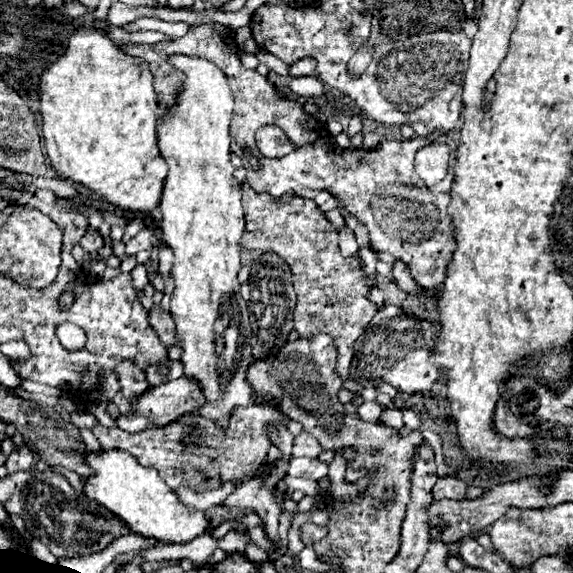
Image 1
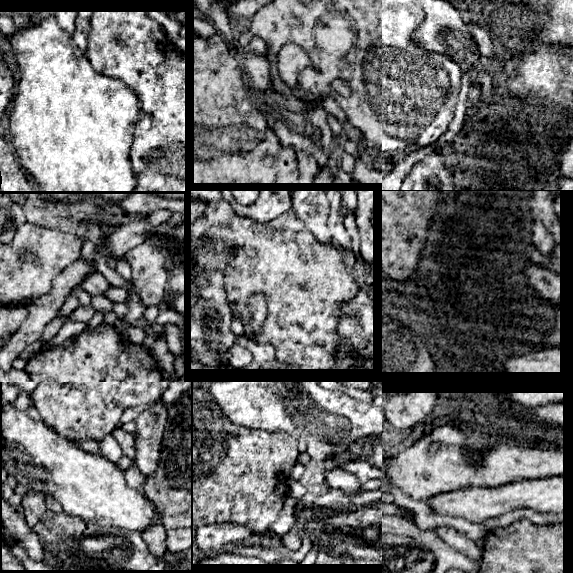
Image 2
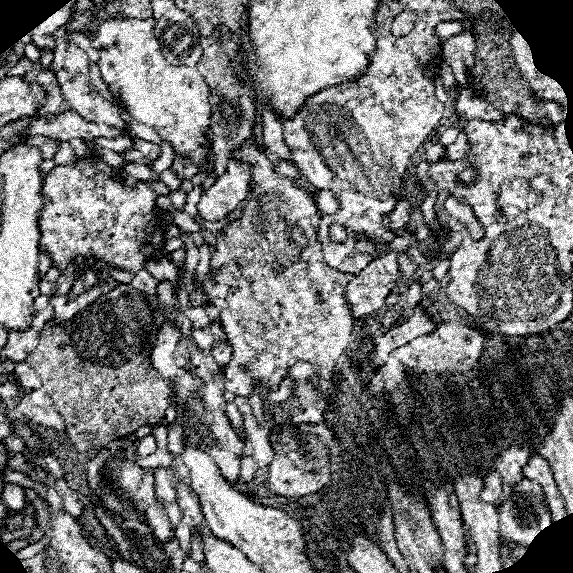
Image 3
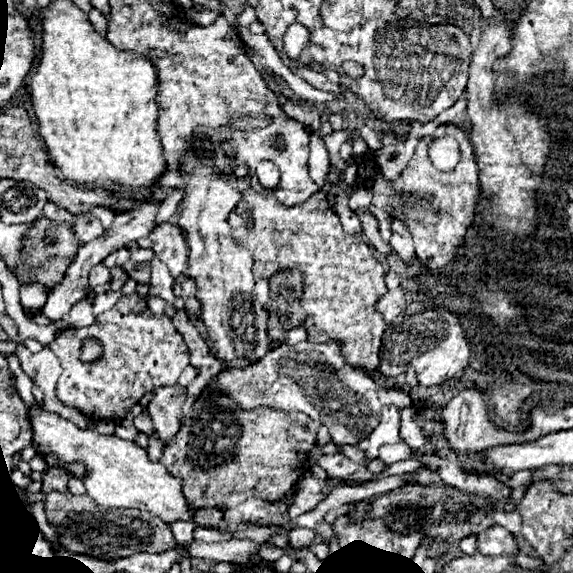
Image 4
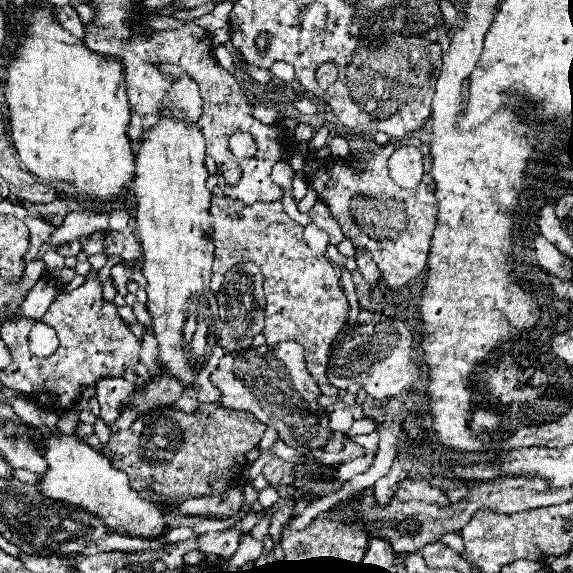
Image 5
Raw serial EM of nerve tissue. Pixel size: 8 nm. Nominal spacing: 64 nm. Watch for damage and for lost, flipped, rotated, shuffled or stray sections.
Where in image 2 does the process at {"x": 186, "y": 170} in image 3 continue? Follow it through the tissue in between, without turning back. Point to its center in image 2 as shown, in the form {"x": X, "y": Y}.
{"x": 100, "y": 285}

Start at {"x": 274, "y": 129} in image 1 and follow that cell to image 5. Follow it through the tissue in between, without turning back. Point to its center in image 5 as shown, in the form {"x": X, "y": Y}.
{"x": 242, "y": 145}

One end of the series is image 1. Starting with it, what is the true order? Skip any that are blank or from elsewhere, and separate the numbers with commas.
1, 5, 4, 2, 3

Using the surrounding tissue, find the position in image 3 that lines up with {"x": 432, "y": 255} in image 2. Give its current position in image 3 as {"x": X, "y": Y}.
{"x": 406, "y": 420}

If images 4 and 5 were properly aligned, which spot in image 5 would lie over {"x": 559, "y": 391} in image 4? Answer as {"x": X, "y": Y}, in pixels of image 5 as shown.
{"x": 510, "y": 409}

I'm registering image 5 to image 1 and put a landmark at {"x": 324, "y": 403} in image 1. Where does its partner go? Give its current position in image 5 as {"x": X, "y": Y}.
{"x": 294, "y": 407}

